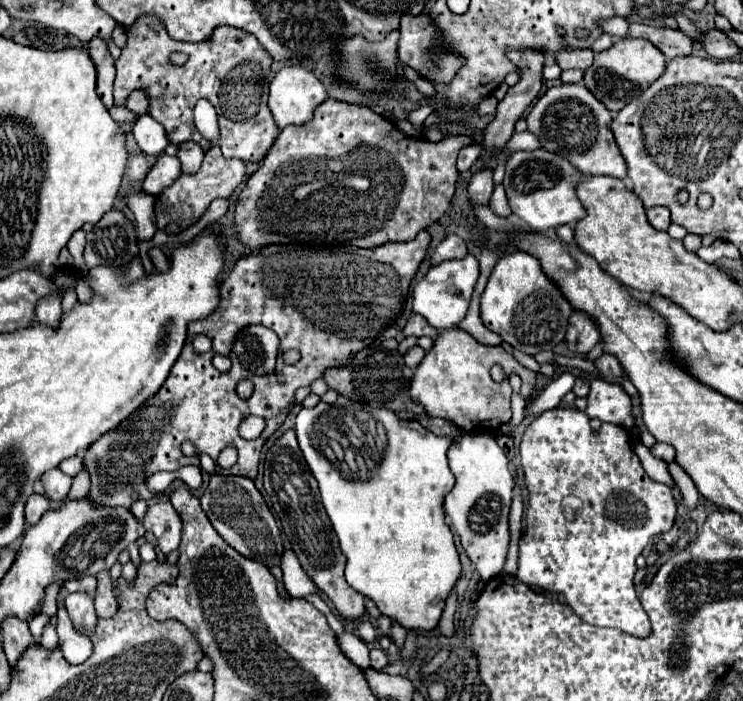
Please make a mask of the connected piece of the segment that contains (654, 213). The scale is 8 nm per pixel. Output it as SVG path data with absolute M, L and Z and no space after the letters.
M652 207L648 209L648 221L654 229L658 231L666 231L670 227L670 211L666 207Z

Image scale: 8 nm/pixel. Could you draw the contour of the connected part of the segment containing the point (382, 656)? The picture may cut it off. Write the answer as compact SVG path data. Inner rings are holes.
M372 649L370 651L370 667L372 669L378 669L380 671L386 663L388 663L388 659L386 659L386 653L382 649Z

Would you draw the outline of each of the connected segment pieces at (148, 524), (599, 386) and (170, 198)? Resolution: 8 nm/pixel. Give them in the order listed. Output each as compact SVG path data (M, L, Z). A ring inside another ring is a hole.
M158 501L148 507L148 513L144 517L146 531L154 533L158 539L158 547L162 553L170 553L178 549L180 545L180 533L182 533L182 519L172 507L170 501Z
M592 379L586 401L588 401L586 415L590 419L596 417L600 421L608 421L624 429L632 429L634 425L634 419L630 415L632 403L622 387L614 387L602 379Z
M212 147L202 161L202 167L194 175L180 175L178 181L162 191L156 197L156 227L158 231L164 231L166 235L178 235L190 225L198 223L198 219L206 213L208 205L218 197L230 197L234 189L244 179L244 161L240 159L226 159L218 147Z

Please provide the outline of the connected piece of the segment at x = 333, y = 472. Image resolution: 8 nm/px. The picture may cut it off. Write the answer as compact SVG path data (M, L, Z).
M338 397L338 401L334 405L320 403L314 409L300 409L300 413L296 415L294 431L296 431L296 437L298 437L300 449L304 453L304 459L308 463L310 471L314 473L314 477L318 479L322 503L324 503L326 513L328 513L328 517L332 521L332 527L334 527L334 531L336 531L336 535L340 539L342 553L348 557L346 581L350 583L350 587L356 589L358 593L362 593L364 597L372 599L382 615L390 617L392 621L396 621L404 629L432 631L440 621L440 615L444 611L444 603L446 603L448 595L452 593L452 589L454 589L454 585L456 585L456 581L460 577L460 569L462 569L460 567L460 557L458 557L458 551L456 551L456 545L454 545L454 535L452 535L450 527L444 521L444 505L442 505L446 493L454 487L454 475L452 475L452 471L448 467L448 459L446 459L446 451L448 451L450 443L454 441L454 437L448 437L448 435L438 437L438 435L430 433L428 429L424 429L416 421L402 421L392 411L370 409L370 407L364 407L360 403L350 401L346 397Z

